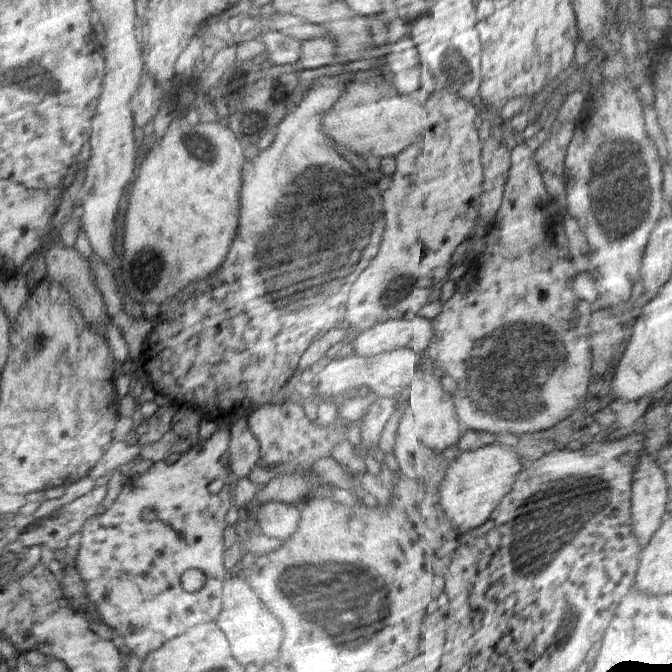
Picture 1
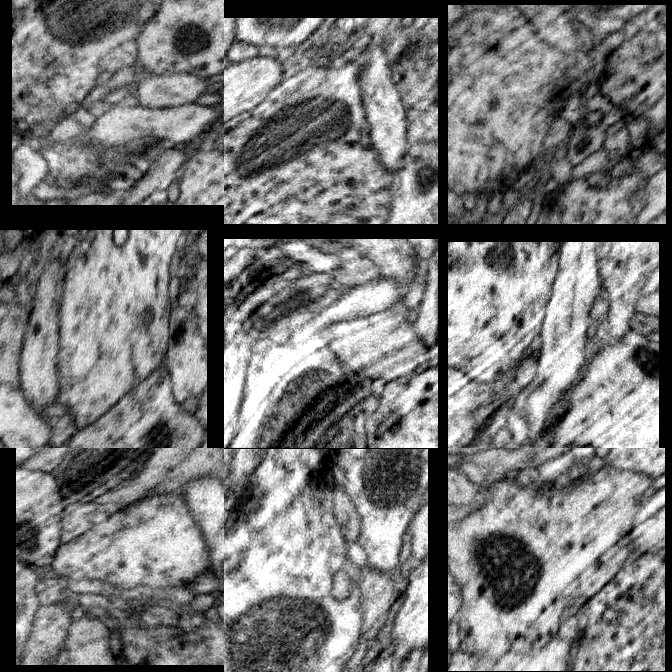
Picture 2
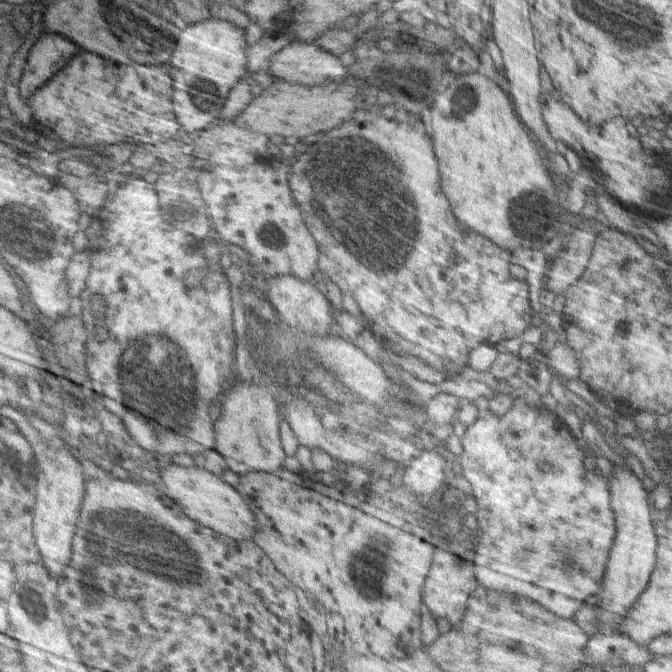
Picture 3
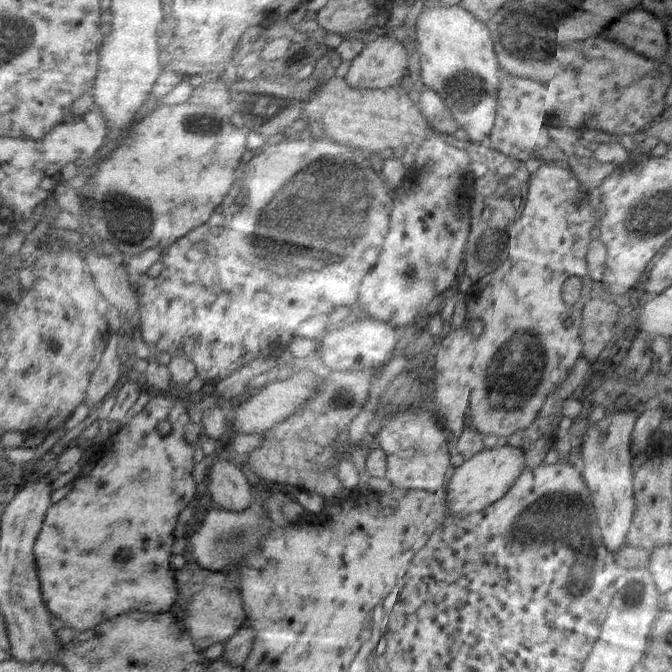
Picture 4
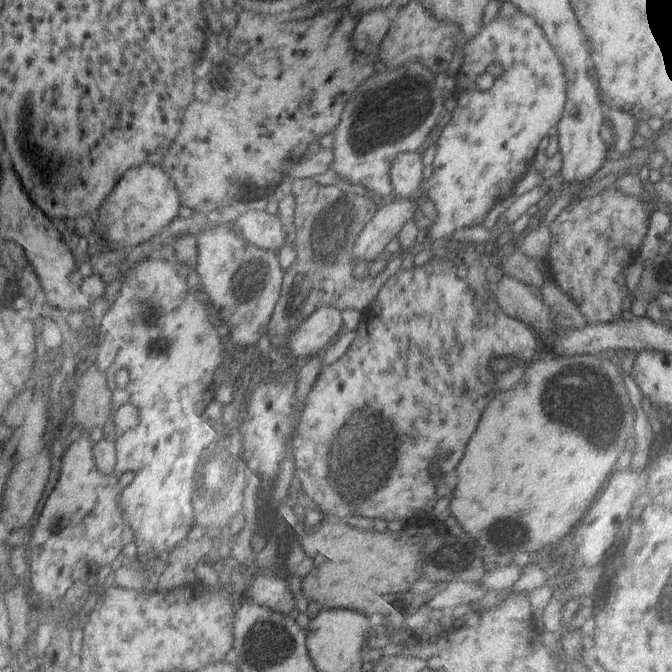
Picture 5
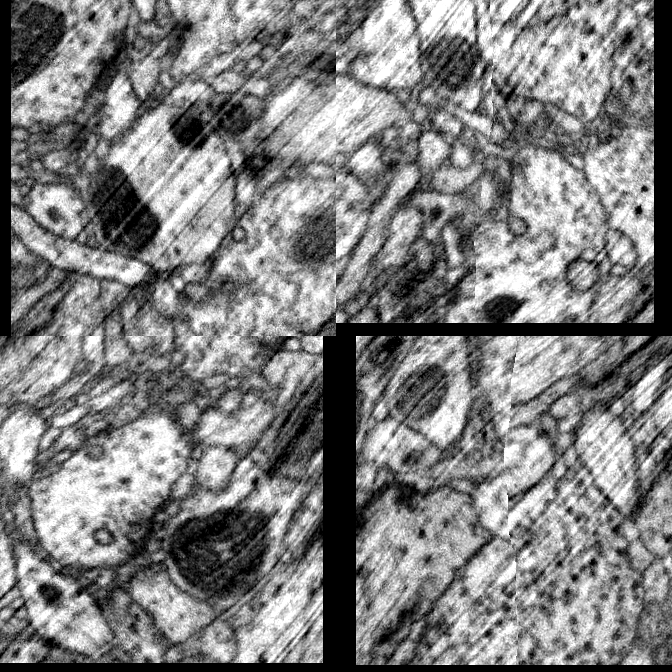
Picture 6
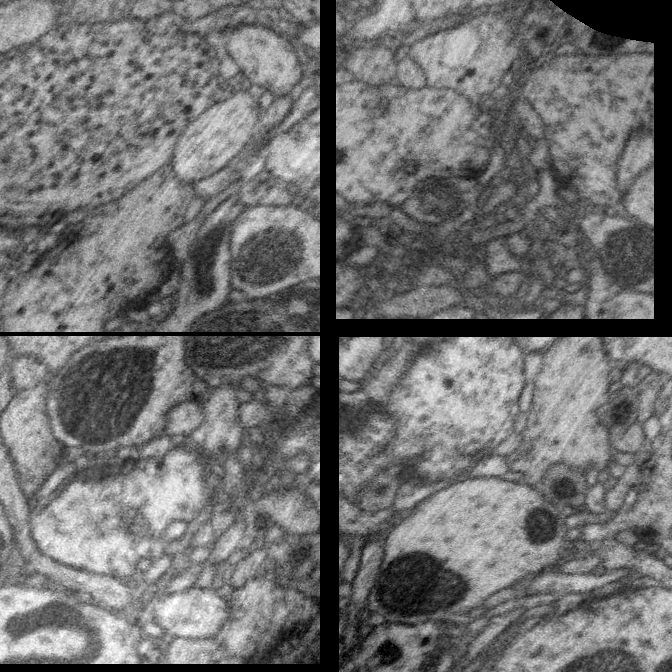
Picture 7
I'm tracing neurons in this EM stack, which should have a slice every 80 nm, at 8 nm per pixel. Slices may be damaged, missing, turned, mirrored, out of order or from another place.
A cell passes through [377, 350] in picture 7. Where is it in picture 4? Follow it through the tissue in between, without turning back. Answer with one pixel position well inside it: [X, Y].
[368, 347]

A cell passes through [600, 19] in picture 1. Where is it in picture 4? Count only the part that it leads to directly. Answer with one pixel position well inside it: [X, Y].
[639, 31]

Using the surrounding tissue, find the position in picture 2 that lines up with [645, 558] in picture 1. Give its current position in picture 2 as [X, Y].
[398, 205]

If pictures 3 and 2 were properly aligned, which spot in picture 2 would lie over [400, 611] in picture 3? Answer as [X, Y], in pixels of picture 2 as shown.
[480, 617]

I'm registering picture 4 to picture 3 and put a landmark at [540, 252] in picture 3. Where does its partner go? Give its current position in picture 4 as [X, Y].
[130, 256]

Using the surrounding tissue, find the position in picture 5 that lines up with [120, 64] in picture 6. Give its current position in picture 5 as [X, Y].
[596, 584]

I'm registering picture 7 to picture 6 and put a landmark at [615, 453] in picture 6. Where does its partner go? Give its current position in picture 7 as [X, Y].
[260, 41]

